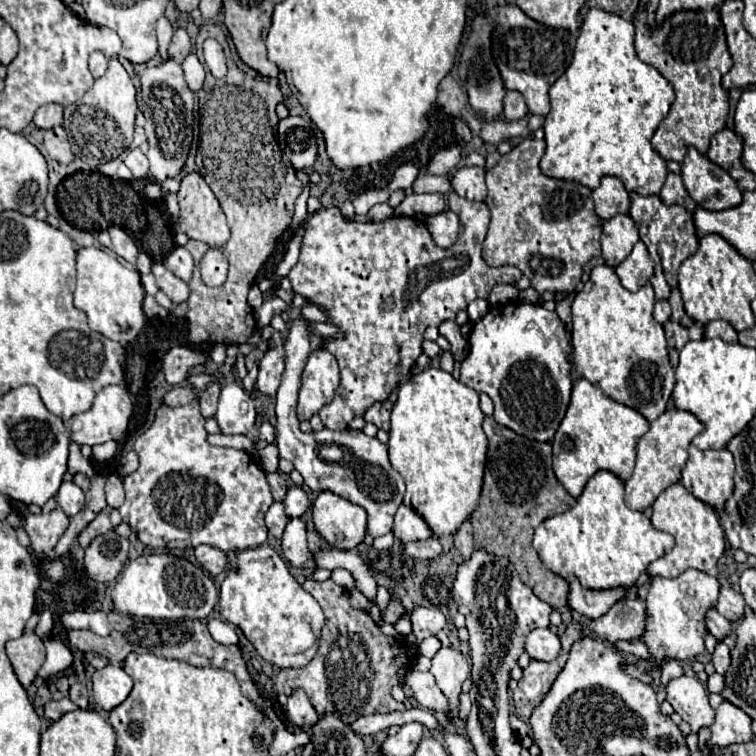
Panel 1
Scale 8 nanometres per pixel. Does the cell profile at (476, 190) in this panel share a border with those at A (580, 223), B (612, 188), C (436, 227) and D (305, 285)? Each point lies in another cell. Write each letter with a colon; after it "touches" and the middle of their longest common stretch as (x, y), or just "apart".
A: touches (485, 186)
B: apart
C: apart
D: touches (465, 197)

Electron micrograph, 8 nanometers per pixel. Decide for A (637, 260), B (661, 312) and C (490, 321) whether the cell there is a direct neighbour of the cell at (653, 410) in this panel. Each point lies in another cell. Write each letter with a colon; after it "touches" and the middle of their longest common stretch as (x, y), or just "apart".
A: touches (625, 287)
B: touches (654, 316)
C: touches (571, 352)

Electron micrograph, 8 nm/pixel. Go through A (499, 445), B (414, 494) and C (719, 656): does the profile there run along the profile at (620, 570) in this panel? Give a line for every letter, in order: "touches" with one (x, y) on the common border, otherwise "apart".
A: touches (536, 549)
B: apart
C: apart

